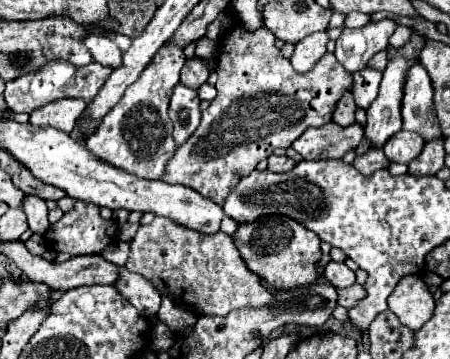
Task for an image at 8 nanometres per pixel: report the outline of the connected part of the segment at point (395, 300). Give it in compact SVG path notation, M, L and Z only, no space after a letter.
M422 274L404 276L388 298L388 308L400 318L400 322L412 330L418 330L434 312L434 296L430 294Z

